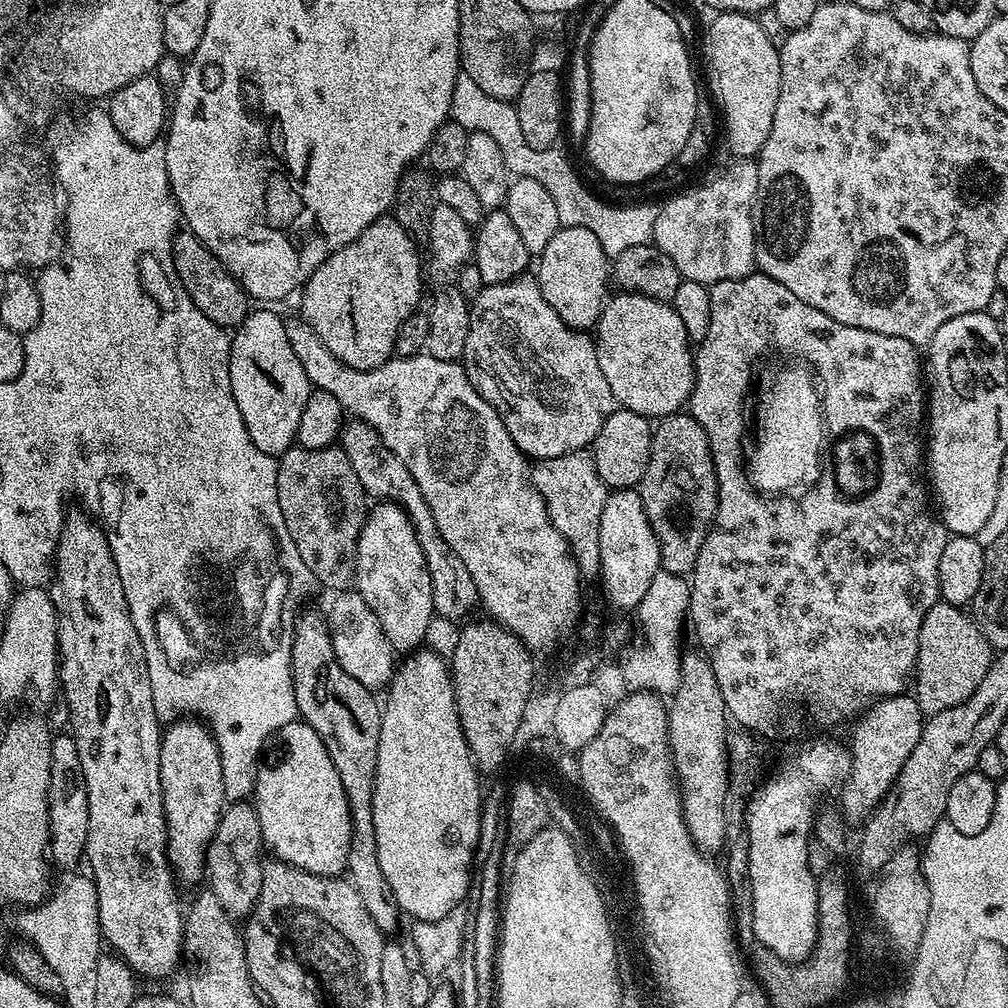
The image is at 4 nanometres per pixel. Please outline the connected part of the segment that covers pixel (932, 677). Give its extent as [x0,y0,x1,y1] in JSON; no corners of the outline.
[914,602,993,717]

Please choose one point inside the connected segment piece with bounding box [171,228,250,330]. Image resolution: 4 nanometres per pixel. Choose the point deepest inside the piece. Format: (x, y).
(218, 295)

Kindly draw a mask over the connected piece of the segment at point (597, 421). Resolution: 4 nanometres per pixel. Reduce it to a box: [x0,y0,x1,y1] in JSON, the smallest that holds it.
[462,274,614,461]

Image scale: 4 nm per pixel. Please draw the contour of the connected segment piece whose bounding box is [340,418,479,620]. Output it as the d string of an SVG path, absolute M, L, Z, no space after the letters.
M355 418L349 419L341 429L340 447L351 460L365 493L376 500L393 502L407 514L415 528L415 536L422 546L423 557L426 559L427 573L431 576L433 611L448 620L469 617L474 606L479 605L477 587L470 577L470 572L463 565L462 558L455 554L453 547L443 538L438 530L434 514L422 497L418 484L414 481L405 463L389 447L382 442L380 435L368 423Z

